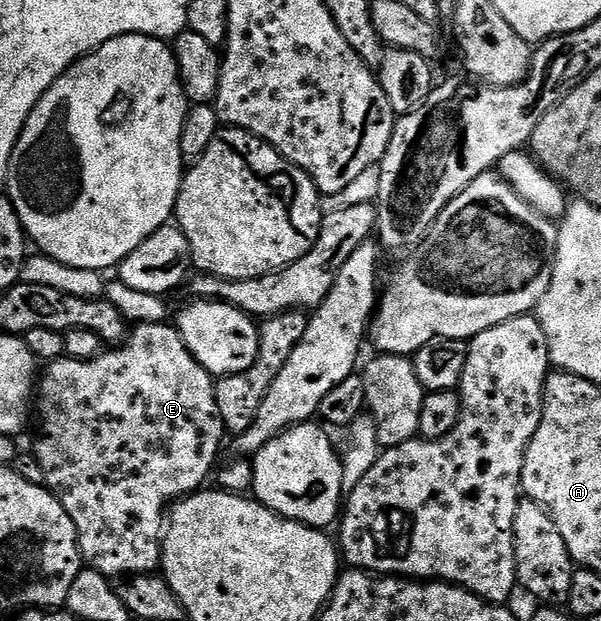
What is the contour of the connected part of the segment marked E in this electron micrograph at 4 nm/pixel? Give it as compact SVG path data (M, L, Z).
M171 323L140 324L131 329L127 340L119 346L109 347L101 351L99 356L89 360L73 360L61 358L51 361L43 369L38 380L38 402L40 398L40 433L36 436L34 455L45 474L43 487L51 492L52 497L70 514L70 522L74 522L74 530L80 547L80 559L91 571L101 572L103 576L131 578L147 576L161 567L164 555L162 537L166 531L166 513L177 500L201 491L205 487L204 479L213 475L217 467L216 455L220 452L220 443L226 439L222 414L218 414L216 386L214 377L190 354L186 342L180 332Z

